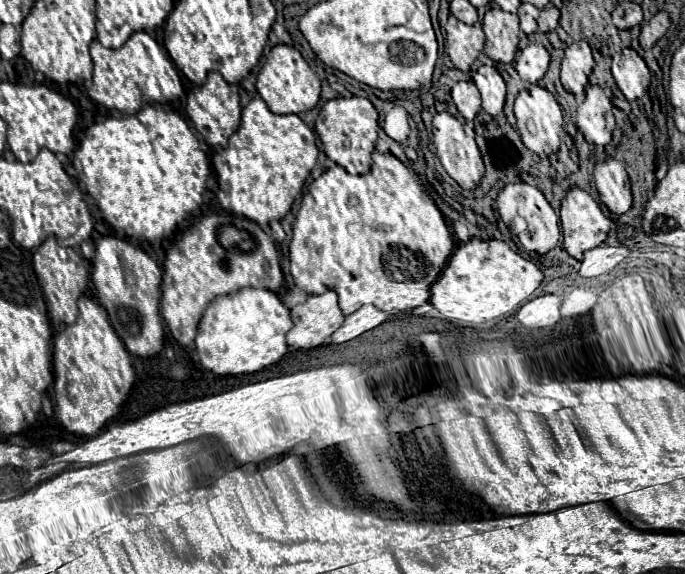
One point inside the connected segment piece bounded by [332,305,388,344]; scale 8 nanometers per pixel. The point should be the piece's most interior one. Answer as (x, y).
(367, 317)

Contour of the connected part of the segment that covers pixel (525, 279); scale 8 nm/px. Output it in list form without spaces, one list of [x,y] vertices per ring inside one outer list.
[[[470,239],[468,243],[460,243],[454,253],[450,255],[448,263],[444,265],[440,277],[430,285],[430,303],[440,311],[436,311],[430,303],[420,305],[412,310],[412,314],[418,317],[439,318],[450,323],[484,323],[502,315],[514,313],[542,283],[542,271],[528,259],[524,259],[520,253],[512,251],[504,241],[482,241],[482,239]]]

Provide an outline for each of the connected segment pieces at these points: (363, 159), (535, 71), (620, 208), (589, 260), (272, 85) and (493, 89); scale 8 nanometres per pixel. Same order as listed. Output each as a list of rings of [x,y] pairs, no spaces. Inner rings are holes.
[[[336,97],[324,103],[316,119],[316,133],[324,145],[324,153],[352,175],[364,175],[372,165],[372,151],[378,137],[378,113],[364,97]]]
[[[528,45],[526,49],[520,51],[520,57],[516,55],[514,67],[520,75],[522,81],[526,83],[538,83],[550,63],[550,55],[542,45]]]
[[[606,159],[594,169],[596,189],[600,201],[610,209],[610,213],[622,215],[632,206],[631,183],[624,165],[616,159]]]
[[[610,245],[594,247],[594,249],[584,253],[580,275],[582,277],[604,275],[604,273],[612,271],[618,263],[622,263],[628,255],[630,255],[630,251],[626,247],[622,247],[622,245],[618,245],[618,247],[610,247]]]
[[[274,45],[262,65],[256,81],[260,97],[266,101],[272,113],[306,113],[320,99],[320,79],[304,61],[304,57],[292,45]]]
[[[480,65],[476,71],[472,71],[472,81],[480,89],[482,95],[482,109],[496,117],[502,113],[504,97],[506,97],[506,83],[492,65]]]

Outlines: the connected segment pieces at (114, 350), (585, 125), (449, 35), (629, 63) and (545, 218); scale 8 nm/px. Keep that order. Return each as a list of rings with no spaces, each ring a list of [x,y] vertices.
[[[88,297],[78,299],[80,315],[76,323],[66,325],[60,333],[54,337],[54,391],[56,391],[56,415],[66,431],[76,435],[92,437],[96,435],[108,419],[118,415],[120,405],[128,397],[132,383],[134,383],[134,369],[130,363],[130,353],[126,351],[124,343],[100,311],[100,305],[96,305]]]
[[[598,85],[586,87],[586,99],[576,111],[576,127],[582,131],[584,139],[594,145],[608,145],[612,141],[612,133],[606,129],[604,111],[606,111],[606,95]]]
[[[448,17],[446,23],[446,51],[456,69],[468,71],[484,47],[482,25],[466,25],[456,17]]]
[[[624,49],[612,57],[612,77],[628,101],[642,99],[650,85],[650,71],[634,49]]]
[[[512,183],[512,185],[506,185],[498,193],[496,205],[498,205],[498,213],[500,213],[502,221],[518,237],[518,241],[522,243],[522,247],[526,251],[534,251],[534,253],[540,253],[542,255],[542,253],[548,253],[550,249],[556,247],[556,243],[560,239],[558,215],[554,213],[554,209],[546,201],[546,197],[536,187],[532,187],[528,183]]]

